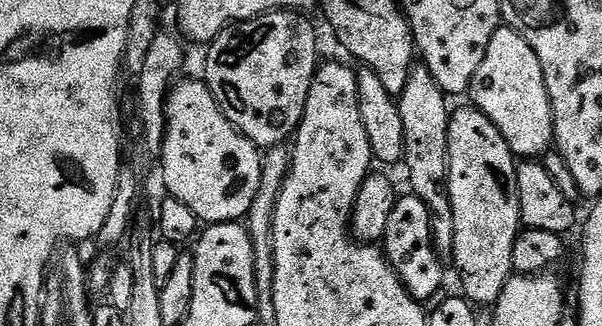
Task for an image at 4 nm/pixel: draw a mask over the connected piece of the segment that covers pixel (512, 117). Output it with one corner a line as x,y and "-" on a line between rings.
500,25
493,32
489,48
485,48
485,60
481,60
471,81
469,98
475,109
493,120
511,153
520,159
535,160
552,149
555,129
551,123
551,101
537,52
510,26

